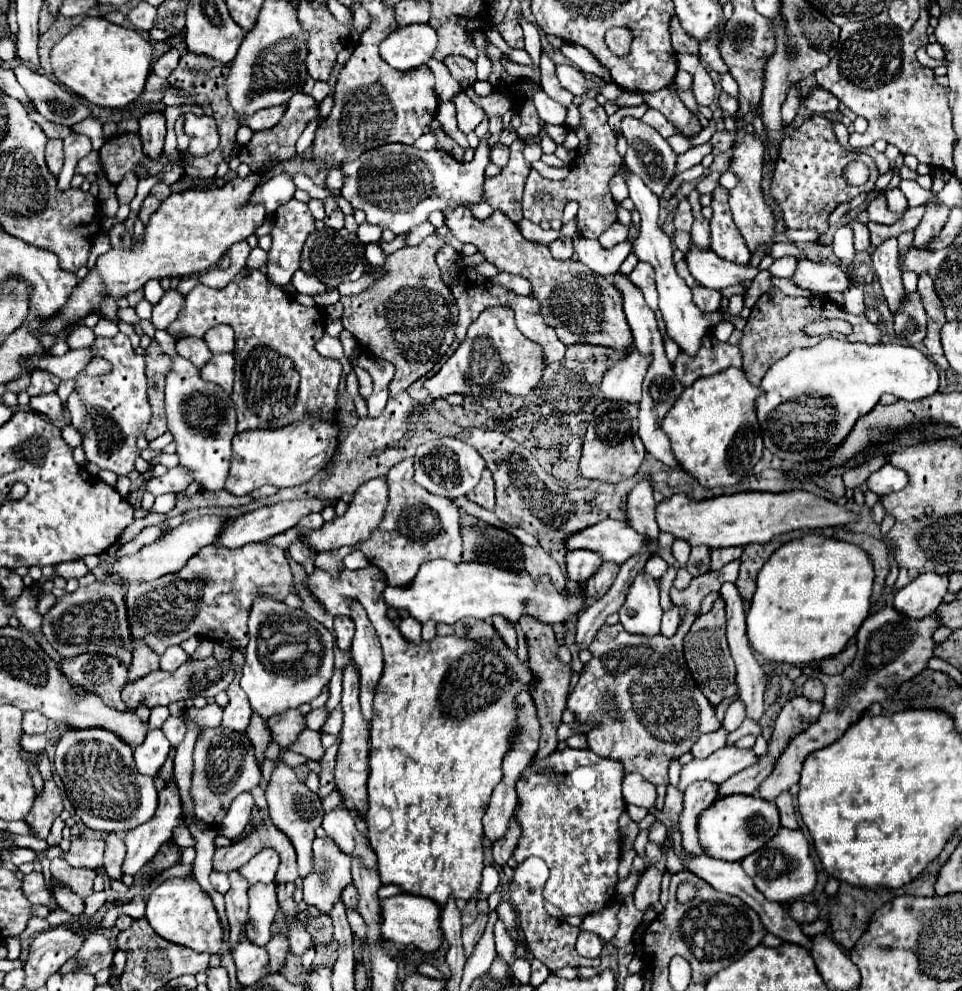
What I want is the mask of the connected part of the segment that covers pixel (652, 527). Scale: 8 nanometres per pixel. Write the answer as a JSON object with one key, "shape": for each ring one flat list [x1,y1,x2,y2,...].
{"shape":[[641,477,635,483,633,491,629,493,627,515,629,515,629,525,633,525,635,531,641,531,649,539,657,539,659,535,659,527,655,521,655,507,657,503,653,499,653,485,649,477]]}

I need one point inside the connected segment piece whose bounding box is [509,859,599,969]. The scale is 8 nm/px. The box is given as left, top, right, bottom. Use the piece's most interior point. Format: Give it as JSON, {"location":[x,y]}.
{"location":[552,942]}

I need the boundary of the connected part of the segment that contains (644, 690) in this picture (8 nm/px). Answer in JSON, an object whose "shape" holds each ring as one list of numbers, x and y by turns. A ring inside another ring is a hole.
{"shape":[[739,561,727,563,723,569,719,571,711,571,707,575,699,575,695,579,691,579,689,587,679,591,677,587,671,589,671,599,677,599,677,605,685,607,685,615,679,623,679,629,673,637,665,637,665,635,629,635,623,625,603,625,593,643,587,647,593,655,593,659,583,667,579,683,575,685,573,693,569,695,569,703,567,709,575,714,577,721,599,721,597,727,593,727,593,731,587,735,589,741,589,749,593,753,597,753,599,757,605,759,613,759,619,761,627,773,641,773,649,783,669,783,669,763,677,757,681,757,683,753,687,753,693,743,703,735,703,733,711,733,717,731,721,727,721,723,715,717,715,709,713,705,707,701,707,697,699,691,697,683,691,677,691,671,685,663,683,657,683,637,687,635,689,627,693,625,693,621,699,617,701,611,701,603,703,599,711,593,711,591,719,591,723,583,737,581,737,573,739,573],[605,695,613,695,615,697,615,707,619,711,617,717,609,717,605,713,599,711,599,699,603,699]]}

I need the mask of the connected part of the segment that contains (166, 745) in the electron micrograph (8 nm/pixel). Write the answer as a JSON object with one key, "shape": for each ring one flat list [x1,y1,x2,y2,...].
{"shape":[[161,729,149,731,145,743,133,749,133,757,135,757,135,765,137,765,139,773,155,777,157,771,161,769,161,765,165,763,169,749,171,749,171,743,167,741,167,737,163,735]]}

